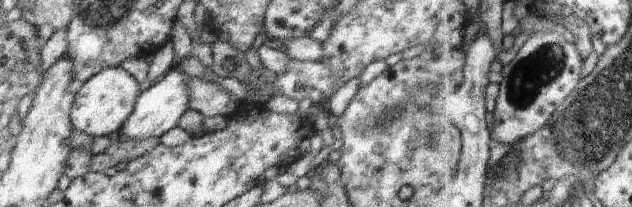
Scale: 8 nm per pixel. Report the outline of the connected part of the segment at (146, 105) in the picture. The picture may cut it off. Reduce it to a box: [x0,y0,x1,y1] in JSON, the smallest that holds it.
[117,66,190,140]

